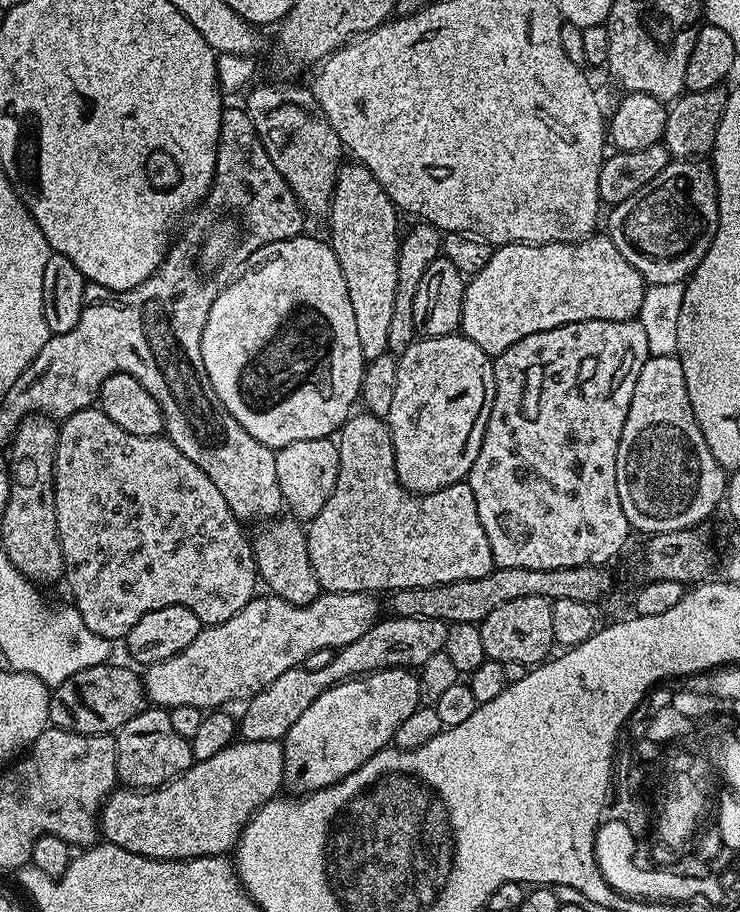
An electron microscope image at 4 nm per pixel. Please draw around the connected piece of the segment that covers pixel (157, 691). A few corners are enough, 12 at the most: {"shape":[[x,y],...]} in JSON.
{"shape":[[371,592],[260,594],[143,669],[155,707],[247,701],[381,619]]}

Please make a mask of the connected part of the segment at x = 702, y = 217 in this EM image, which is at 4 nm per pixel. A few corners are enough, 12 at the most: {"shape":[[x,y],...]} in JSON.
{"shape":[[673,159],[609,212],[645,285],[687,281],[718,230],[711,163]]}

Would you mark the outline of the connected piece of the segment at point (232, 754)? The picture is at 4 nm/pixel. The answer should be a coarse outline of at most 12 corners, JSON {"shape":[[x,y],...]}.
{"shape":[[237,739],[160,788],[117,787],[100,836],[151,860],[235,849],[284,788]]}

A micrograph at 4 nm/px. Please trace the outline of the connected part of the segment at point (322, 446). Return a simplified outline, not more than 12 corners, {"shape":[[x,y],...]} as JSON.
{"shape":[[335,439],[276,452],[284,508],[311,522],[338,482]]}

